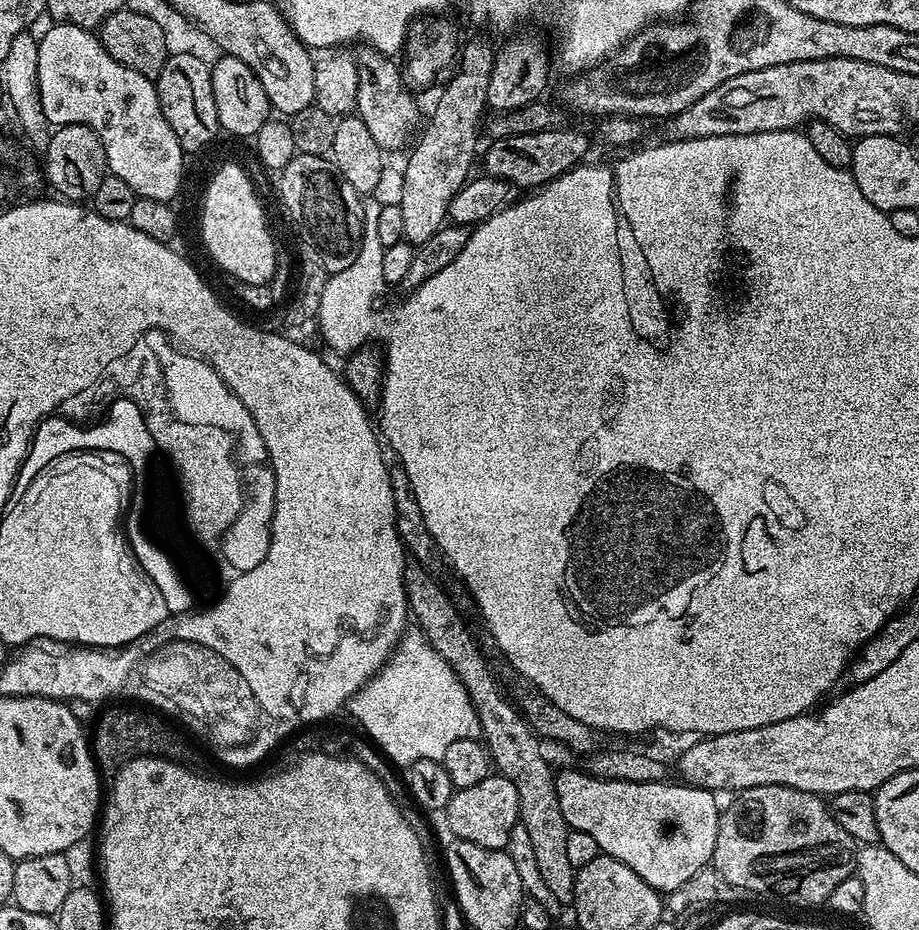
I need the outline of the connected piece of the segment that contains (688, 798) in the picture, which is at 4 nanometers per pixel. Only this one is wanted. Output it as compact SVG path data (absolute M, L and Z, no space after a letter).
M583 770L560 772L556 776L558 803L569 829L590 834L590 838L598 842L603 855L630 866L630 870L634 870L634 874L638 874L642 882L661 894L678 890L678 886L682 886L686 878L694 878L698 870L711 865L722 811L721 805L716 805L717 793L706 788L693 788L691 784L683 782L672 783L603 780L589 776Z

